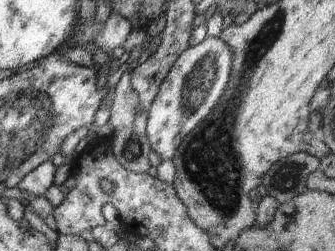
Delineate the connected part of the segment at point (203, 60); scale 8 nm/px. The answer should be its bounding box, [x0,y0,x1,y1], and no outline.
[146,36,232,186]

